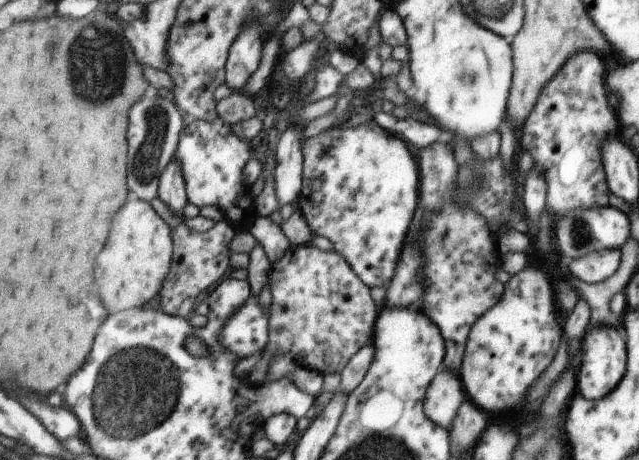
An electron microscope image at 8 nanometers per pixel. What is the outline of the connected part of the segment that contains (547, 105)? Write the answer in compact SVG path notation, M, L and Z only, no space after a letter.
M580 50L541 91L536 105L519 133L521 147L529 151L536 168L546 180L545 208L553 219L569 211L592 206L608 206L608 181L598 151L602 139L614 131L614 117L606 107L600 57Z

